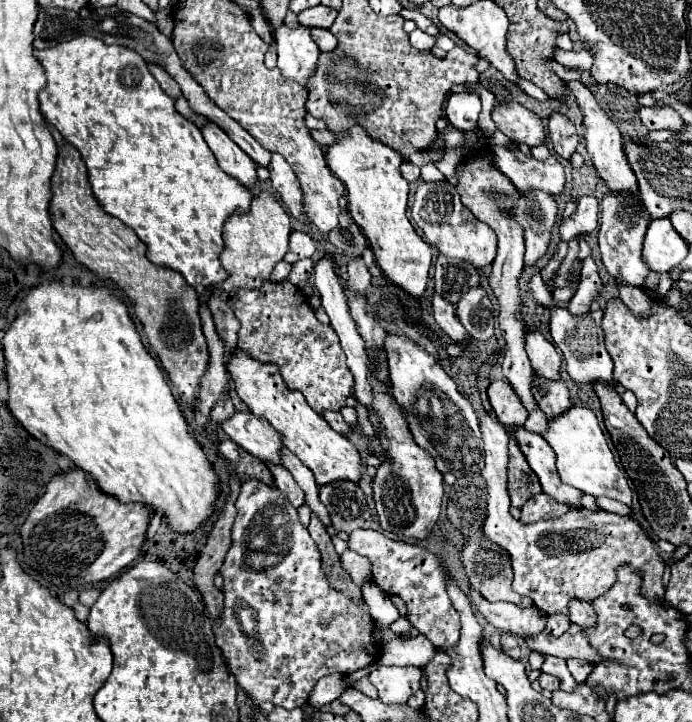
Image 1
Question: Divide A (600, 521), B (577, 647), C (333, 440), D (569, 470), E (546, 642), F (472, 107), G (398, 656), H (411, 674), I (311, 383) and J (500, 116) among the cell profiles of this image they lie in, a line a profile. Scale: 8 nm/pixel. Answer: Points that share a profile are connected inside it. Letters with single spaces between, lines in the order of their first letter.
A
B E
C
D
F
G
H
I
J

